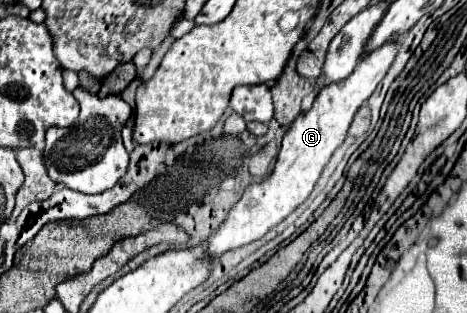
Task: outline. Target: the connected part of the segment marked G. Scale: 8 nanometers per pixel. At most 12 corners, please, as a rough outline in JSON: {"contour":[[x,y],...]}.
{"contour":[[398,42],[318,92],[272,174],[248,186],[206,256],[262,238],[310,196]]}

